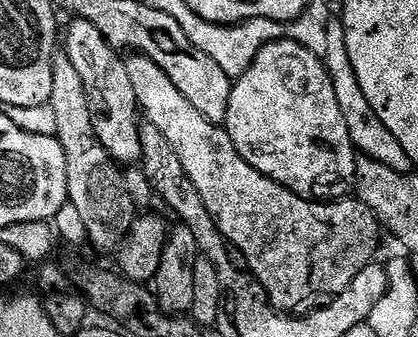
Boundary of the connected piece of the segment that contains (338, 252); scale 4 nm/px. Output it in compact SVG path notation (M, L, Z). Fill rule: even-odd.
M135 53L129 54L124 59L126 65L126 74L130 77L130 86L134 89L134 97L136 105L140 108L143 118L150 125L154 125L154 129L158 129L158 133L162 133L162 137L166 137L166 141L170 141L174 153L178 153L178 161L182 161L182 169L186 169L186 177L190 177L190 181L194 181L194 189L198 189L198 197L202 197L206 209L210 212L210 217L214 217L214 225L218 225L218 229L222 232L225 239L233 247L237 247L242 253L242 257L246 257L248 262L248 271L262 285L262 289L266 289L268 300L272 306L281 313L295 312L295 307L299 303L304 303L307 299L312 299L315 295L328 295L324 297L335 297L341 291L345 291L350 284L358 277L358 273L362 273L362 269L366 269L368 264L377 258L376 246L380 243L380 235L382 236L381 224L377 223L376 215L371 209L361 203L355 197L345 197L339 201L329 201L327 203L318 203L310 199L298 197L290 189L286 189L282 185L278 185L272 179L268 179L262 173L258 173L258 169L254 169L237 153L234 149L234 141L230 141L227 130L219 123L211 123L206 121L206 117L202 117L202 113L198 113L198 109L194 109L194 105L190 105L190 101L186 101L186 97L182 97L182 92L176 88L174 81L170 81L170 77L166 77L166 73L162 73L162 69L158 69L158 65L154 65L154 61L150 61L145 55Z

